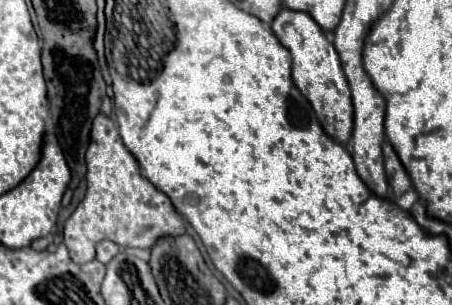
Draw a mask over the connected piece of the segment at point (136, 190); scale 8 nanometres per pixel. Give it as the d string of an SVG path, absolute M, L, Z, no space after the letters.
M97 114L93 120L85 162L87 194L69 216L63 230L63 242L73 262L91 262L101 240L111 240L123 248L135 246L149 250L161 236L185 234L183 216L173 208L169 196L159 192L147 178L139 174L139 164L125 148L117 124L105 114Z

